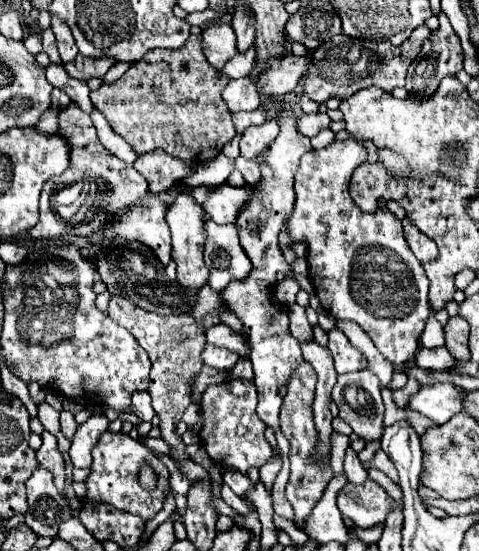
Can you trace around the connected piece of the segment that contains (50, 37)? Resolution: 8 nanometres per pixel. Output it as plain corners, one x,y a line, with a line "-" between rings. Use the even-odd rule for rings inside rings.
46,29
46,31
42,33
42,45
44,45
44,51
48,53
50,61
56,63
56,65
62,65
62,59
60,59
60,55
58,55
58,47
56,47
56,37
54,37
52,29

